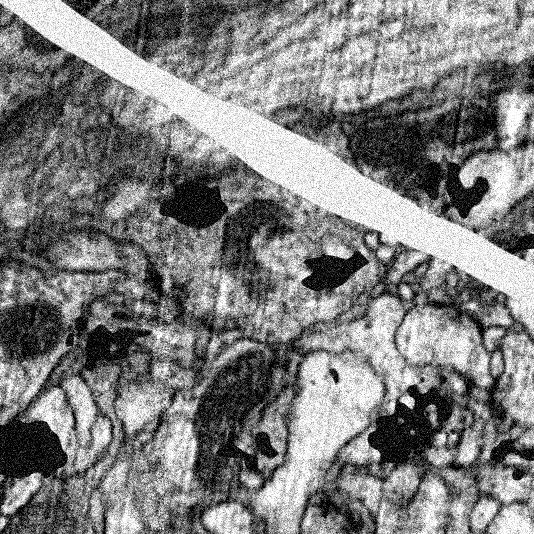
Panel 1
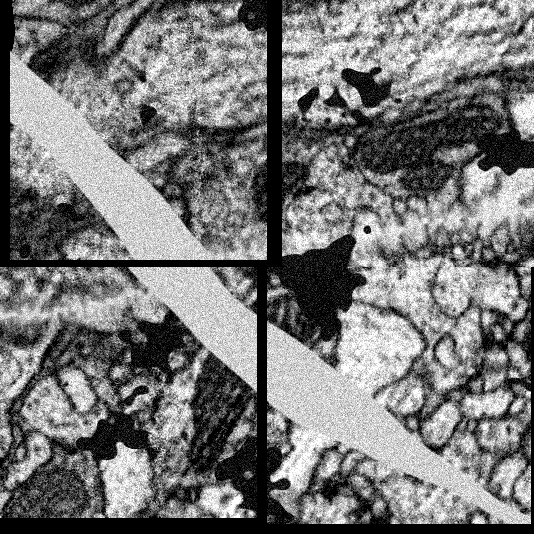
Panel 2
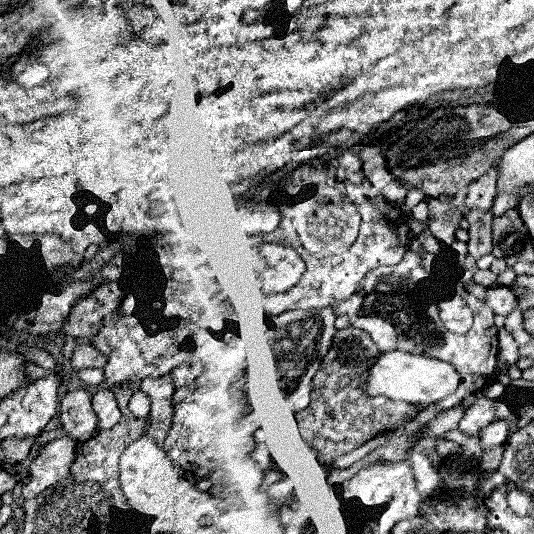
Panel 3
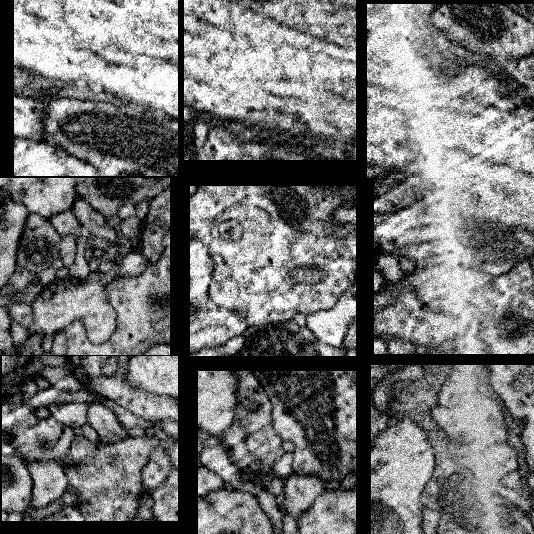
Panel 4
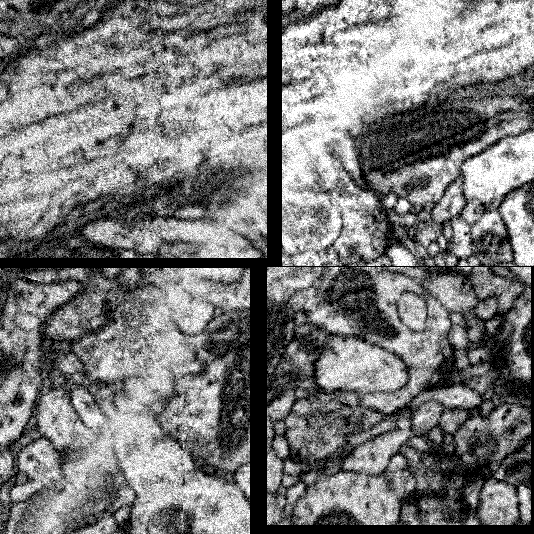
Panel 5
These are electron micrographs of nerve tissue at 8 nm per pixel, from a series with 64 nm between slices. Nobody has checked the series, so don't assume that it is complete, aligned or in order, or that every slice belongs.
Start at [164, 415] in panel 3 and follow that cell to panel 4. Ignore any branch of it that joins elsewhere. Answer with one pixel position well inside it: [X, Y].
[397, 349]

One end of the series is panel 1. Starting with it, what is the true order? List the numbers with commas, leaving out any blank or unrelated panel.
1, 2, 4, 5, 3

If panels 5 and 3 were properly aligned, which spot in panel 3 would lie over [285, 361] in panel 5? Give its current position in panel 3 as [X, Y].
[323, 371]

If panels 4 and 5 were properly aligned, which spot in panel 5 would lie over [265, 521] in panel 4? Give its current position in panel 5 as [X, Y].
[301, 502]

